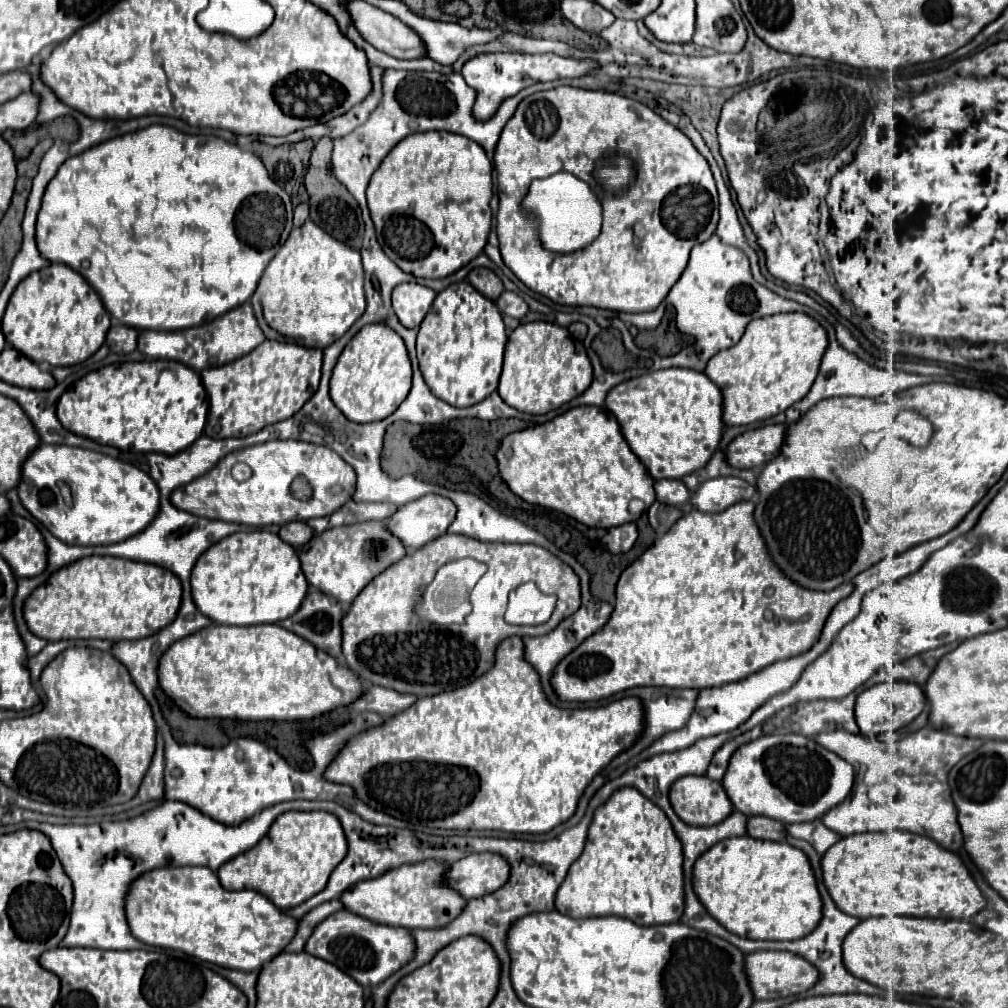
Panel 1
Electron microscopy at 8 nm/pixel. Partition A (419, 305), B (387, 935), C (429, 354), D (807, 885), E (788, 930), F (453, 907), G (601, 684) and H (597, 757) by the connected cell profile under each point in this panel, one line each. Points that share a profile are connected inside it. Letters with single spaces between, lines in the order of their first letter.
A
B
C
D E
F
G
H

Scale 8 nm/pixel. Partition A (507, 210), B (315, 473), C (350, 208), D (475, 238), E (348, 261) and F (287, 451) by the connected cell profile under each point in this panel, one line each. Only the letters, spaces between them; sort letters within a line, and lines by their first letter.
A
B F
C
D
E

